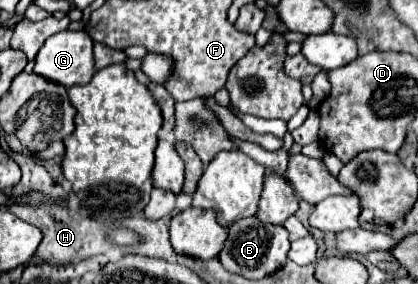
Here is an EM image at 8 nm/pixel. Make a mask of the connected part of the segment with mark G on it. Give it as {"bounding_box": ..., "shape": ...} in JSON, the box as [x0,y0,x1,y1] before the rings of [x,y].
{"bounding_box":[34,30,94,88],"shape":[[[64,30],[58,32],[54,36],[50,36],[44,46],[40,48],[38,56],[36,56],[36,66],[34,72],[40,74],[46,80],[58,82],[66,88],[74,86],[74,84],[88,84],[94,76],[94,58],[92,58],[92,38],[80,30],[80,32],[72,32],[72,30]]]}

